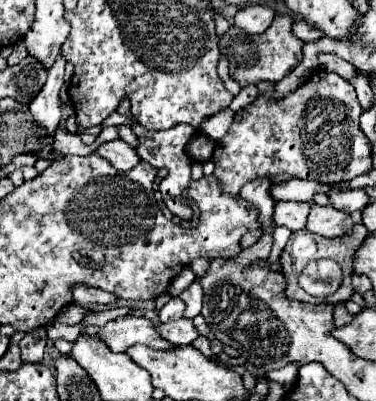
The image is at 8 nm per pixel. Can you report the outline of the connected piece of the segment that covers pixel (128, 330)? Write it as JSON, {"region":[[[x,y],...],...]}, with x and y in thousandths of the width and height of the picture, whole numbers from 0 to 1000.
{"region":[[[332,788],[290,798],[279,813],[226,813],[215,818],[215,833],[269,843],[301,878],[332,878],[354,858],[386,858],[418,873],[449,873],[460,868],[444,848],[434,848],[407,803],[370,788]]]}

